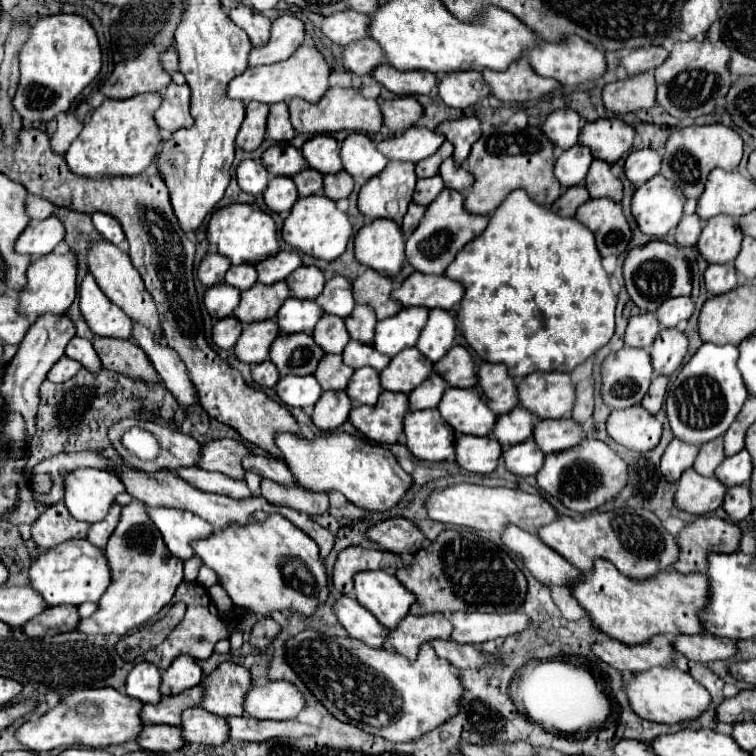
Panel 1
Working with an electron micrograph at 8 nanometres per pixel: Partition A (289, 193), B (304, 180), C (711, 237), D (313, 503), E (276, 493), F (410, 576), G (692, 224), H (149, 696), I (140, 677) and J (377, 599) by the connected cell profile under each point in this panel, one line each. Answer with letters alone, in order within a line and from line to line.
A
B
C
D E
F
G
H I
J

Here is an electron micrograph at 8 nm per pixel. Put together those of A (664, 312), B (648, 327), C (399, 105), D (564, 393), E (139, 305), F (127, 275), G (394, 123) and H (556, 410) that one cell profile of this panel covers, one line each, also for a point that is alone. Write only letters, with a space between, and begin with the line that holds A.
A
B
C G
D H
E F

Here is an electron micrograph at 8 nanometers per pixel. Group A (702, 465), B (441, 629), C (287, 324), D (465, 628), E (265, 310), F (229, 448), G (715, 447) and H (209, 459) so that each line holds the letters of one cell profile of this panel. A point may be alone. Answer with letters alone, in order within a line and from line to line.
A G
B
C
D
E
F H

